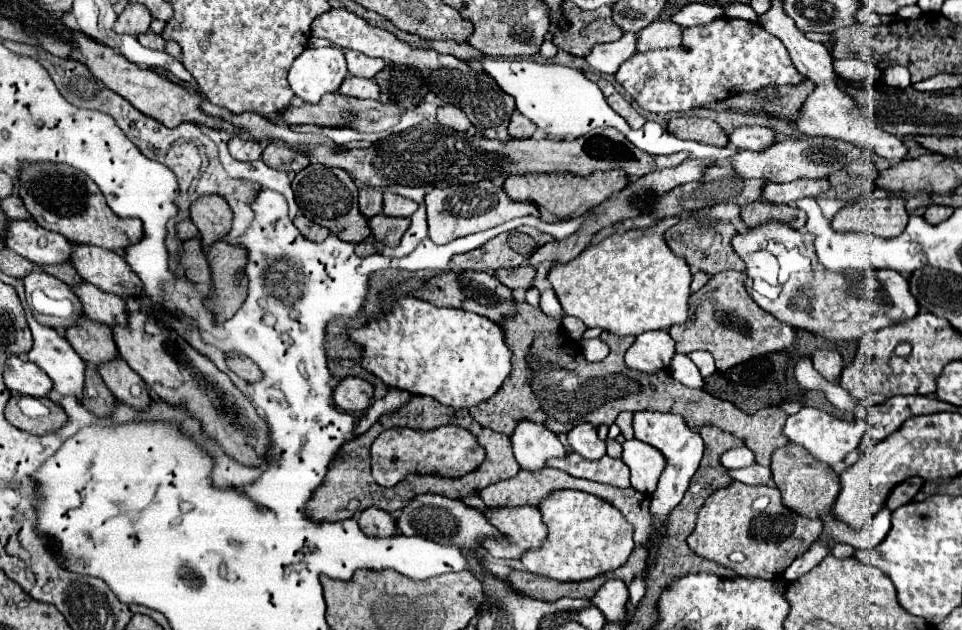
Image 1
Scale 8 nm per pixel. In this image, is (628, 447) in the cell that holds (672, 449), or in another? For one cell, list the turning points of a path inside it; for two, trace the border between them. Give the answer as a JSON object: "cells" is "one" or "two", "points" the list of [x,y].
{"cells":"two","points":[[634,437],[637,440],[641,440],[641,442],[654,446],[665,456],[665,471],[661,474],[656,490],[651,495]]}

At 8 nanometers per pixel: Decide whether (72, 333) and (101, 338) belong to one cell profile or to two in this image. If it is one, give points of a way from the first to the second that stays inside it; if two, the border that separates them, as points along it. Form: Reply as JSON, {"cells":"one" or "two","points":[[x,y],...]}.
{"cells":"one","points":[[84,349]]}

